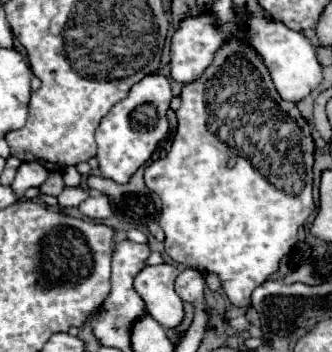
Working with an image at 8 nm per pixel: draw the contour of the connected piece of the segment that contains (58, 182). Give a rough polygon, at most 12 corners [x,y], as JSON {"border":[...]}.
{"border":[[51,172],[40,192],[58,196],[64,186],[62,174]]}

